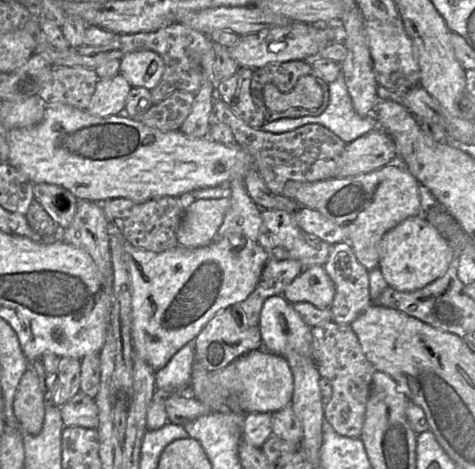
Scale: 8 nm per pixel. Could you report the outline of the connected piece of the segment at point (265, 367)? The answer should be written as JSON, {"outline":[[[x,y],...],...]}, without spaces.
{"outline":[[[265,349],[237,358],[221,371],[209,373],[210,381],[224,395],[238,393],[243,413],[275,413],[290,405],[293,397],[293,375],[285,357]]]}

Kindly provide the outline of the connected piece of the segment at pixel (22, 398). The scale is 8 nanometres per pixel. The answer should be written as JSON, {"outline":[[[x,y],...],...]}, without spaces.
{"outline":[[[29,366],[16,390],[13,412],[24,433],[38,435],[43,427],[46,401],[36,371]]]}

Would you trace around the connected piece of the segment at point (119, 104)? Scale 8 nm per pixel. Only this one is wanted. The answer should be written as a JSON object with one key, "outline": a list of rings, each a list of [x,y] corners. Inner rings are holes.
{"outline":[[[120,73],[112,78],[98,79],[95,92],[86,111],[98,117],[124,113],[131,88]]]}

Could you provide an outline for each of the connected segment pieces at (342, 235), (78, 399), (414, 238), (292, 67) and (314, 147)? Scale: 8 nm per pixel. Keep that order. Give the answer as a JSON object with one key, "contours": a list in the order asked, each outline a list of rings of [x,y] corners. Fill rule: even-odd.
{"contours":[[[[300,207],[295,212],[298,226],[311,236],[318,237],[330,245],[342,241],[348,242],[348,236],[342,226],[308,207]]],[[[78,392],[60,407],[60,412],[65,427],[97,429],[99,425],[97,405],[93,398],[83,392]]],[[[423,214],[409,217],[389,230],[378,243],[379,268],[388,286],[403,292],[419,290],[443,276],[451,259],[446,238]]],[[[293,60],[270,64],[254,70],[251,81],[251,95],[254,104],[263,113],[266,122],[273,122],[284,118],[320,115],[329,104],[328,86],[329,83],[323,80],[313,69],[310,60]],[[306,75],[313,76],[318,85],[322,88],[323,102],[318,108],[290,108],[283,112],[274,112],[266,106],[263,97],[263,88],[266,84],[275,84],[280,92],[287,94],[294,89],[298,79]]],[[[220,97],[214,100],[213,115],[215,121],[230,127],[235,144],[249,154],[253,167],[273,194],[282,195],[284,185],[289,180],[315,182],[336,177],[339,158],[346,143],[328,128],[320,124],[306,124],[280,134],[266,132],[246,124]]]]}

